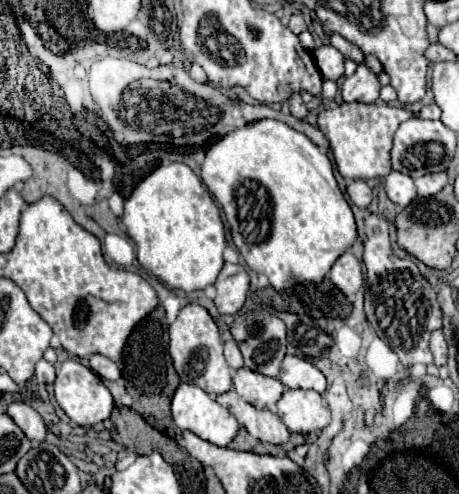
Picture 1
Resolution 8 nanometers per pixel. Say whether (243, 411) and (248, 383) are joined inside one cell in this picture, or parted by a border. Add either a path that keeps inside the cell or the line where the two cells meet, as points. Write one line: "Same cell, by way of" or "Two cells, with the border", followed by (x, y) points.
Two cells, with the border (233, 389), (236, 389), (237, 395), (240, 395), (244, 402), (252, 404), (253, 407), (277, 413)

